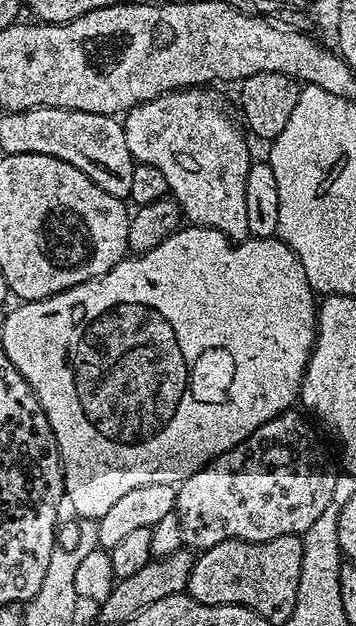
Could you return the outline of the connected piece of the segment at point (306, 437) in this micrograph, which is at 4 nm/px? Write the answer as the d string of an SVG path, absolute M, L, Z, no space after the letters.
M294 409L285 410L273 420L261 424L261 428L241 440L241 444L229 448L229 452L217 456L210 464L178 483L174 513L179 516L184 543L192 551L202 552L213 548L213 544L234 538L246 542L264 542L277 536L302 536L309 528L313 528L321 512L329 508L333 500L336 463L335 466L331 463L326 448L311 431L312 423L302 413L295 413Z

